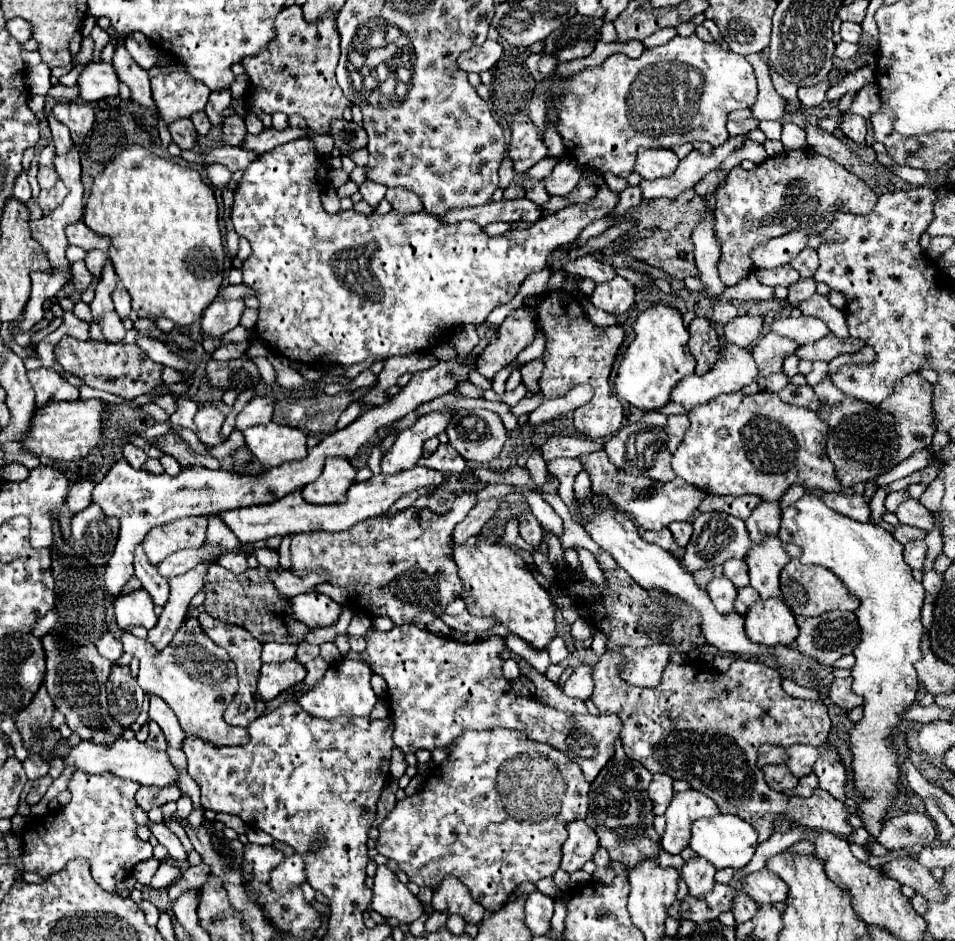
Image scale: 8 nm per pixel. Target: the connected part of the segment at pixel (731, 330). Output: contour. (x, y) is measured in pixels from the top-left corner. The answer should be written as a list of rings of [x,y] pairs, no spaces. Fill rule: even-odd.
[[[736,316],[736,320],[730,320],[724,326],[724,340],[728,344],[736,344],[742,348],[748,348],[754,344],[762,332],[762,316]]]

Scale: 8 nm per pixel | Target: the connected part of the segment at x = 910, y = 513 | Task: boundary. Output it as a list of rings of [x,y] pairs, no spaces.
[[[908,498],[906,502],[902,502],[896,510],[896,516],[902,524],[908,524],[908,526],[916,526],[924,532],[930,532],[930,530],[936,530],[936,524],[934,524],[934,514],[920,502],[920,500],[914,500],[914,498]]]

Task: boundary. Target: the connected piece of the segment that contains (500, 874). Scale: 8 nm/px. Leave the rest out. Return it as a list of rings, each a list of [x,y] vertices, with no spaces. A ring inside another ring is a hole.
[[[470,730],[458,736],[450,744],[448,760],[434,770],[416,794],[398,800],[394,810],[378,826],[380,838],[376,850],[392,858],[418,886],[436,890],[446,876],[458,878],[488,912],[500,910],[522,882],[538,882],[552,876],[560,868],[560,848],[566,840],[564,826],[588,814],[590,784],[576,762],[568,760],[568,764],[560,768],[564,780],[568,780],[568,796],[564,796],[560,816],[556,816],[556,820],[544,820],[544,824],[508,820],[504,800],[496,796],[496,772],[500,772],[500,764],[504,764],[508,756],[520,756],[520,752],[540,752],[540,756],[560,760],[560,750],[532,742],[520,730]]]

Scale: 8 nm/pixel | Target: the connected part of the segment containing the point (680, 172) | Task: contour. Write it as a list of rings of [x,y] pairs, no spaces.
[[[730,136],[726,144],[712,150],[712,156],[704,156],[698,150],[692,150],[684,160],[680,160],[678,170],[668,178],[656,178],[656,180],[642,180],[640,188],[644,192],[644,198],[660,198],[660,196],[678,196],[680,192],[692,188],[698,184],[698,180],[716,170],[720,162],[736,148],[744,144],[744,136]]]

